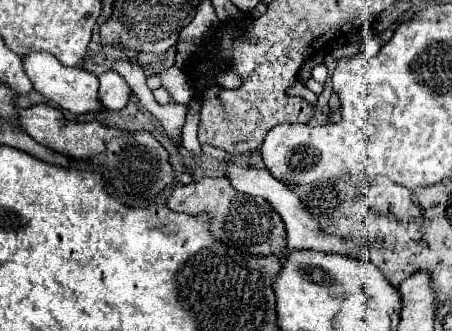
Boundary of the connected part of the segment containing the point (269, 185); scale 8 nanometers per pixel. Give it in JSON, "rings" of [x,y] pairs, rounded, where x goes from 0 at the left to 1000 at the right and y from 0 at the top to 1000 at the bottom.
{"rings":[[[507,492],[502,498],[502,535],[511,541],[515,565],[529,577],[529,583],[542,583],[542,589],[560,589],[560,595],[582,595],[604,631],[608,644],[626,662],[631,674],[631,692],[635,692],[635,752],[692,752],[692,758],[715,758],[715,764],[781,764],[785,752],[794,752],[785,734],[777,728],[763,728],[763,722],[750,722],[750,716],[723,716],[706,698],[706,686],[697,680],[692,656],[670,631],[662,595],[653,595],[653,583],[622,547],[613,547],[608,535],[600,535],[595,517],[582,517],[582,511],[542,511],[533,498],[520,498],[520,492]]]}

